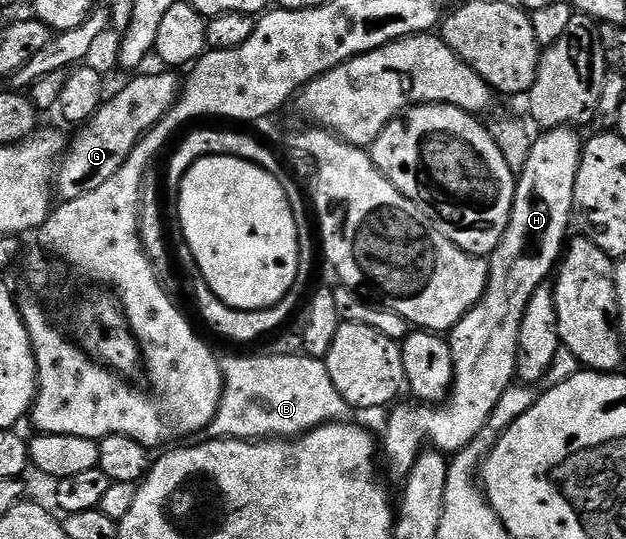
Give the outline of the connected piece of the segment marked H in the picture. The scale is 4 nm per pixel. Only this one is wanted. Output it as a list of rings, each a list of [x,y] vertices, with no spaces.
[[[574,127],[548,129],[533,138],[527,163],[524,164],[522,173],[516,177],[510,222],[504,231],[502,242],[488,258],[490,282],[486,284],[486,293],[448,333],[454,360],[454,383],[448,400],[441,407],[422,403],[417,406],[419,409],[409,409],[408,406],[399,404],[389,410],[391,413],[386,421],[386,430],[382,437],[380,433],[380,457],[381,460],[382,457],[386,460],[386,469],[392,476],[398,479],[408,476],[412,471],[412,463],[418,458],[418,454],[423,452],[422,440],[431,441],[434,444],[431,446],[443,455],[453,455],[468,447],[468,443],[472,443],[472,439],[476,439],[476,435],[480,435],[480,431],[488,423],[492,407],[500,403],[500,395],[504,395],[506,388],[515,384],[518,371],[518,336],[528,299],[532,299],[532,295],[551,280],[568,244],[566,232],[570,229],[570,216],[573,218],[576,213],[576,175],[580,171],[584,144],[583,138],[578,138],[578,133],[579,130]]]

